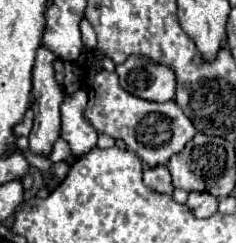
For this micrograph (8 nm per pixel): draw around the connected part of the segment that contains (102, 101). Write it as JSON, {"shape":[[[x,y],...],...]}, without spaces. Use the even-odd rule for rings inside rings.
{"shape":[[[84,48],[80,58],[76,60],[76,66],[82,70],[84,78],[82,84],[88,90],[88,104],[84,108],[84,118],[98,134],[108,134],[110,138],[122,138],[134,154],[138,154],[150,168],[166,164],[174,154],[182,152],[184,146],[194,138],[196,128],[192,122],[184,116],[180,106],[176,106],[174,100],[170,102],[148,102],[142,98],[136,98],[120,88],[118,76],[108,70],[94,70],[94,50]]]}

